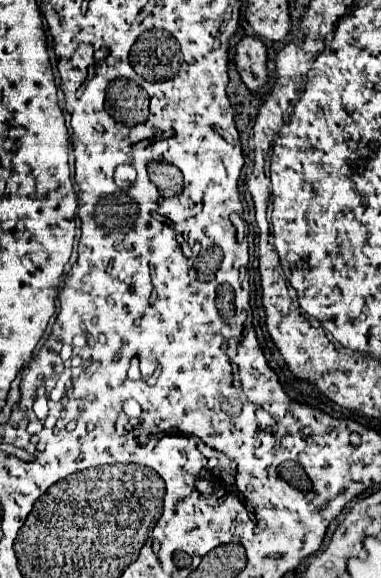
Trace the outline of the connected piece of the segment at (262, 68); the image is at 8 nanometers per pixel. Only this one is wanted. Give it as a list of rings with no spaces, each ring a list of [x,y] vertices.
[[[244,37],[236,45],[236,69],[250,91],[268,83],[268,53],[258,37]]]

